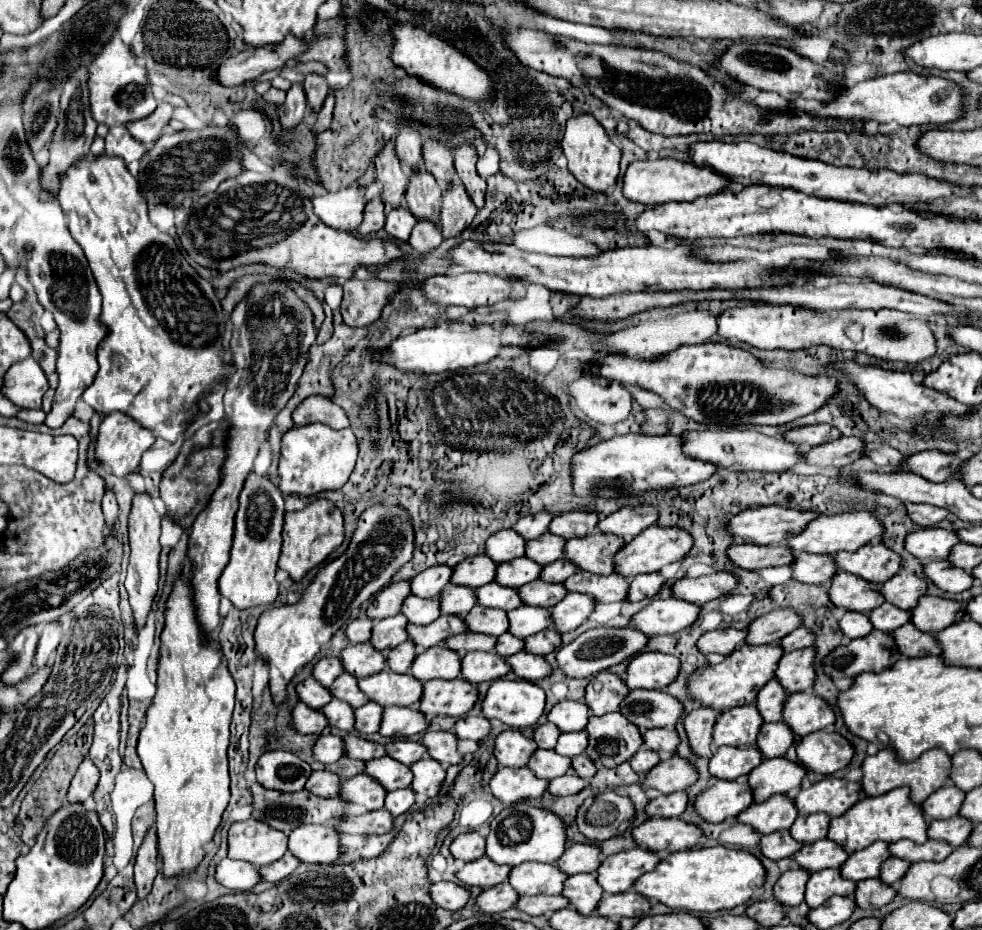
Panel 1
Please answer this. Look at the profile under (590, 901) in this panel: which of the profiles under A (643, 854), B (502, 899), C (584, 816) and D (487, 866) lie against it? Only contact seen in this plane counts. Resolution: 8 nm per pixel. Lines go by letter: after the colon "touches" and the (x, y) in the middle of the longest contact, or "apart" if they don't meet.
A: touches (599, 883)
B: apart
C: apart
D: apart

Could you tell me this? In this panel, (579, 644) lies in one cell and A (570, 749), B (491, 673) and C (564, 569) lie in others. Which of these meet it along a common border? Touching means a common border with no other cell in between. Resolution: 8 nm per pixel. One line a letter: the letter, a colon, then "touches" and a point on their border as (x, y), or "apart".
A: apart
B: apart
C: apart

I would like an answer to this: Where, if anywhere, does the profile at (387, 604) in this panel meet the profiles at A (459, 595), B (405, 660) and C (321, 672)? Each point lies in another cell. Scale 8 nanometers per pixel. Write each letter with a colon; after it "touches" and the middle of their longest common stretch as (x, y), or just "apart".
A: apart
B: apart
C: apart

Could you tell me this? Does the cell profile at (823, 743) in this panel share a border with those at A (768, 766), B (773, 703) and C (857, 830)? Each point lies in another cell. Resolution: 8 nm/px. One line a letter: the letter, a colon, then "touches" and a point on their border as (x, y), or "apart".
A: touches (804, 765)
B: apart
C: apart

